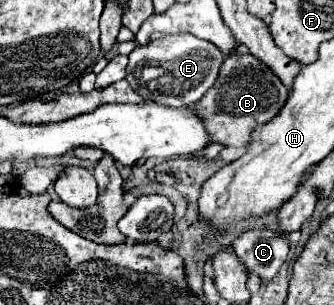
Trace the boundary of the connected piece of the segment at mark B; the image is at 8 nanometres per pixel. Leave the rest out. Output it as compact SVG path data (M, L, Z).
M231 53L231 57L225 57L219 77L215 85L193 105L189 107L193 113L199 113L203 117L203 125L207 125L207 133L211 133L211 141L221 145L233 145L243 147L247 145L251 131L273 119L279 109L283 107L287 99L287 87L259 61L257 57L251 57L251 53Z

